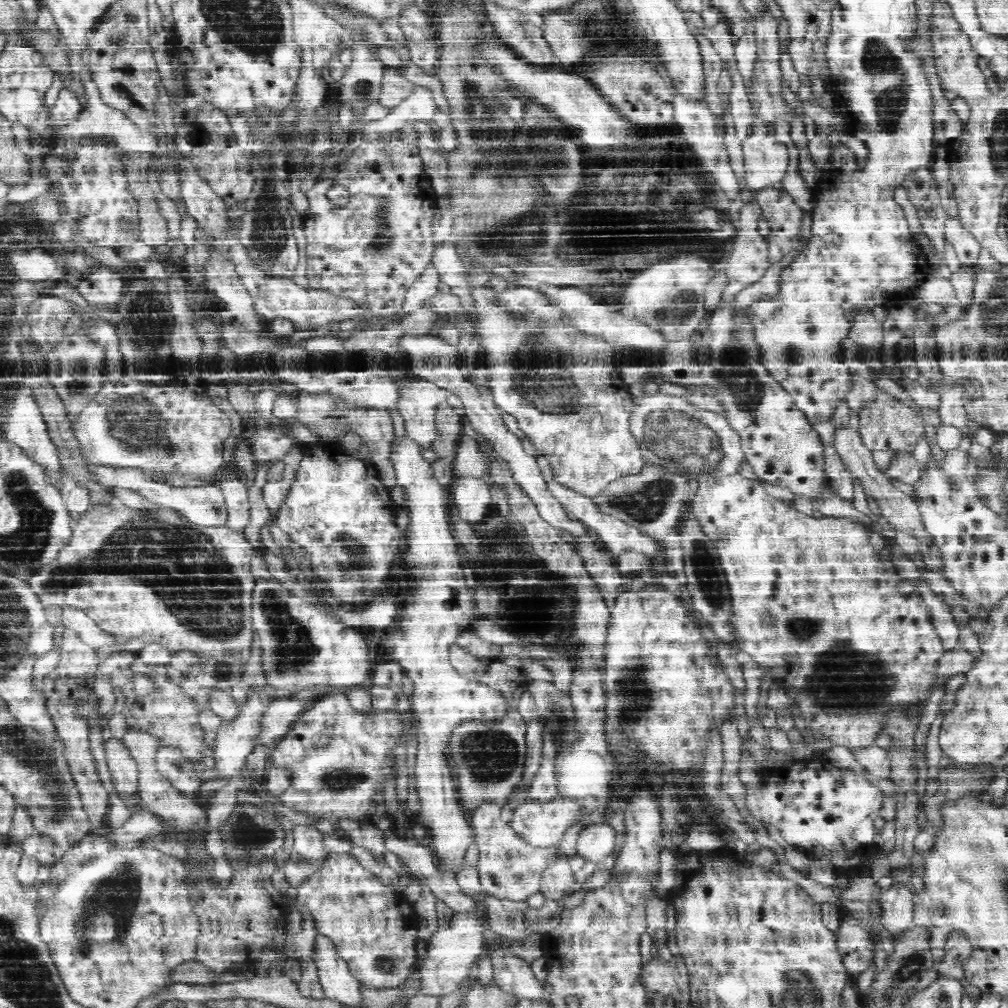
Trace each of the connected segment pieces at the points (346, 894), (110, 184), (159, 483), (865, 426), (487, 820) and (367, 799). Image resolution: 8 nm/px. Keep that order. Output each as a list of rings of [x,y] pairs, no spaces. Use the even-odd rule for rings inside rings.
[[[334,852],[328,855],[328,858],[323,862],[322,866],[318,869],[317,872],[314,872],[310,877],[308,877],[302,884],[297,887],[298,893],[295,898],[295,902],[300,904],[306,912],[310,913],[312,917],[314,926],[320,935],[328,937],[330,941],[333,942],[335,946],[336,954],[344,959],[351,970],[351,973],[354,975],[356,980],[361,982],[362,987],[374,987],[374,988],[394,988],[402,987],[404,982],[414,974],[417,970],[418,961],[418,927],[422,925],[422,919],[419,914],[414,909],[414,903],[408,901],[408,898],[403,894],[403,891],[400,889],[393,888],[393,886],[388,886],[387,883],[383,882],[383,879],[379,877],[378,874],[372,872],[368,867],[364,866],[362,862],[359,861],[359,858],[352,856],[351,853],[342,853]]]
[[[102,140],[98,142],[88,142],[86,146],[82,146],[72,158],[72,168],[70,168],[70,174],[66,178],[60,180],[60,186],[62,190],[66,192],[64,198],[56,200],[64,200],[66,202],[66,208],[68,208],[68,216],[64,216],[64,220],[60,221],[60,224],[53,225],[56,236],[60,238],[62,244],[70,244],[72,241],[72,224],[77,225],[85,238],[84,243],[89,243],[89,240],[95,240],[95,244],[98,246],[125,246],[133,244],[137,239],[132,235],[128,237],[120,227],[118,227],[118,216],[131,216],[131,218],[139,218],[136,216],[138,212],[137,201],[128,192],[128,184],[126,184],[126,178],[124,178],[124,168],[116,156],[116,152],[108,150],[104,146]]]
[[[91,466],[97,474],[97,481],[109,488],[116,486],[117,488],[129,488],[138,492],[142,492],[145,498],[152,500],[164,508],[178,511],[187,520],[194,522],[199,526],[226,526],[228,524],[229,510],[223,490],[217,483],[211,482],[208,485],[197,487],[172,487],[166,485],[163,480],[155,480],[146,476],[138,469],[112,469],[108,467]]]
[[[880,392],[879,398],[873,405],[868,405],[862,411],[862,419],[859,420],[859,433],[863,443],[870,450],[902,450],[909,451],[915,446],[915,442],[922,432],[922,420],[910,412],[908,405],[892,397],[886,392]]]
[[[483,804],[467,816],[479,854],[476,866],[479,881],[488,894],[512,900],[527,900],[530,894],[539,892],[540,874],[558,854],[556,847],[529,847],[520,840],[518,833],[511,827],[510,819],[502,811],[503,808],[496,804]]]
[[[332,694],[324,696],[320,702],[312,704],[310,710],[301,712],[298,720],[288,731],[286,736],[280,739],[276,748],[272,750],[274,758],[280,756],[280,766],[288,764],[292,769],[292,776],[286,792],[280,794],[278,798],[282,802],[288,802],[288,806],[296,806],[295,811],[301,811],[309,815],[320,815],[322,820],[327,819],[336,823],[336,818],[350,818],[363,821],[366,810],[372,802],[372,792],[376,788],[381,788],[385,778],[392,774],[395,778],[396,772],[392,760],[386,760],[386,752],[395,748],[399,735],[403,732],[404,741],[410,722],[400,722],[400,720],[410,720],[410,718],[398,718],[396,712],[376,712],[372,719],[362,715],[362,713],[350,708],[348,700],[344,694]]]

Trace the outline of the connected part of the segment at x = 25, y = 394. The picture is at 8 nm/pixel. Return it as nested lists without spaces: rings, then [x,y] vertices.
[[[22,386],[22,394],[17,392],[14,406],[10,406],[10,412],[8,412],[6,426],[2,428],[5,432],[3,438],[17,444],[33,461],[36,461],[40,466],[44,467],[44,471],[46,471],[46,475],[48,475],[48,481],[62,492],[62,490],[65,489],[67,472],[63,469],[59,450],[54,442],[50,440],[48,430],[46,430],[46,424],[44,424],[44,420],[42,420],[42,414],[38,412],[38,408],[36,408],[36,404],[34,404],[30,392],[32,392],[32,390],[30,390],[28,386]]]

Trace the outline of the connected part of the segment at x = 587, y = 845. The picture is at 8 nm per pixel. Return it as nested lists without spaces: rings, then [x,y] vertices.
[[[608,822],[584,827],[578,832],[577,854],[600,862],[616,850],[616,830]]]

